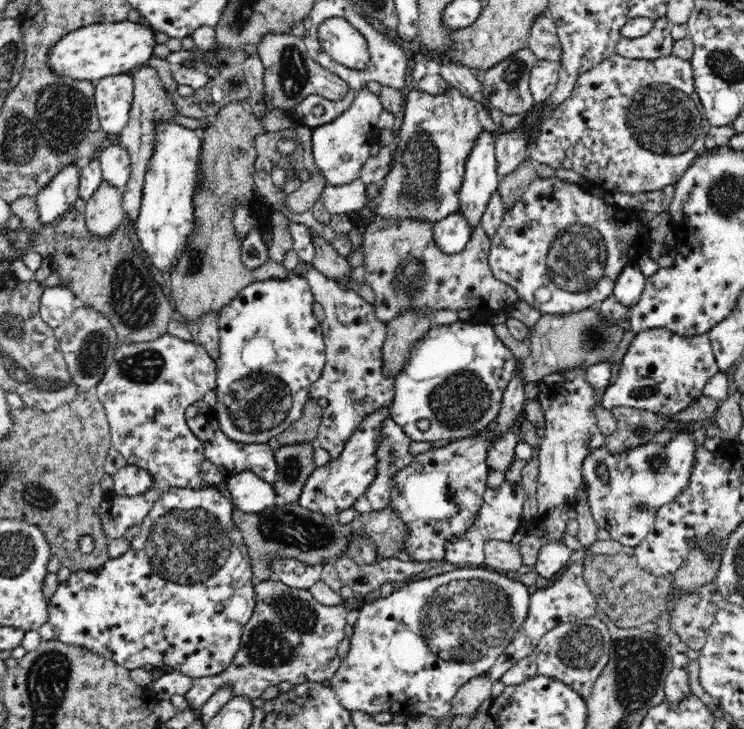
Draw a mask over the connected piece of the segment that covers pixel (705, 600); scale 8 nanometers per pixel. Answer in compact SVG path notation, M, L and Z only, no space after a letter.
M624 552L615 555L591 553L582 563L586 584L595 594L601 611L616 626L640 628L646 622L658 622L658 618L668 613L669 628L678 634L688 648L699 651L704 646L710 626L723 603L716 583L706 583L691 591L676 591L672 574L656 576L643 569L634 556Z

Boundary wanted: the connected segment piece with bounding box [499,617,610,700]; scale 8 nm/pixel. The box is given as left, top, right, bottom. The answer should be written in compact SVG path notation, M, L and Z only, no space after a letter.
M598 617L568 622L546 632L534 652L513 664L499 678L499 681L505 686L514 686L526 682L529 678L534 678L535 675L542 675L566 683L566 686L586 700L592 692L594 681L608 662L609 646L608 629Z

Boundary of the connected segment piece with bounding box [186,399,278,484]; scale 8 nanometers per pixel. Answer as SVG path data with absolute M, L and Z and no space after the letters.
M204 399L197 400L186 410L186 422L190 425L192 432L202 440L206 459L218 466L225 480L244 472L252 472L265 482L273 484L276 482L278 466L276 465L275 454L267 443L244 443L235 441L228 437L220 428L217 414L213 407L210 407Z

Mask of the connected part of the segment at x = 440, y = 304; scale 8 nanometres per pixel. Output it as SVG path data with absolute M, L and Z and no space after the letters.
M376 213L369 226L363 229L362 248L366 257L365 285L375 294L374 314L378 320L387 323L406 309L428 309L430 314L435 310L458 310L483 306L492 310L510 311L521 299L514 287L497 279L489 268L488 256L491 238L481 226L475 230L475 235L462 252L446 254L434 241L434 223L426 219L410 219L402 217L398 220L382 217Z

